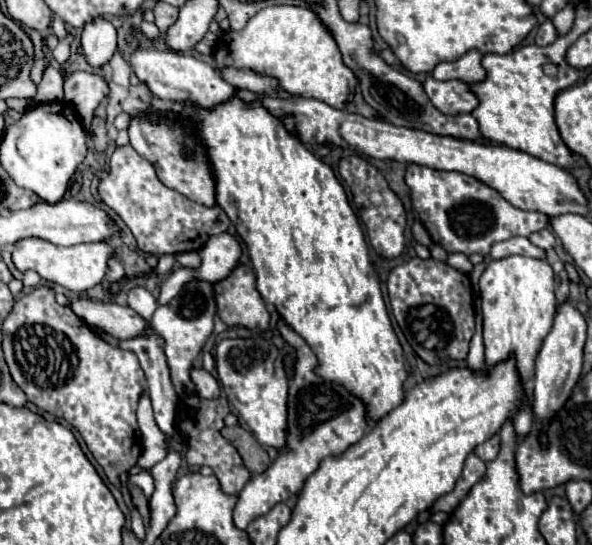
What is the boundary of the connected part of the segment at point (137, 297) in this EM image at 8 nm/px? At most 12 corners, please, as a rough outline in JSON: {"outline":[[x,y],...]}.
{"outline":[[143,287],[129,291],[129,307],[145,319],[157,307],[155,297]]}

